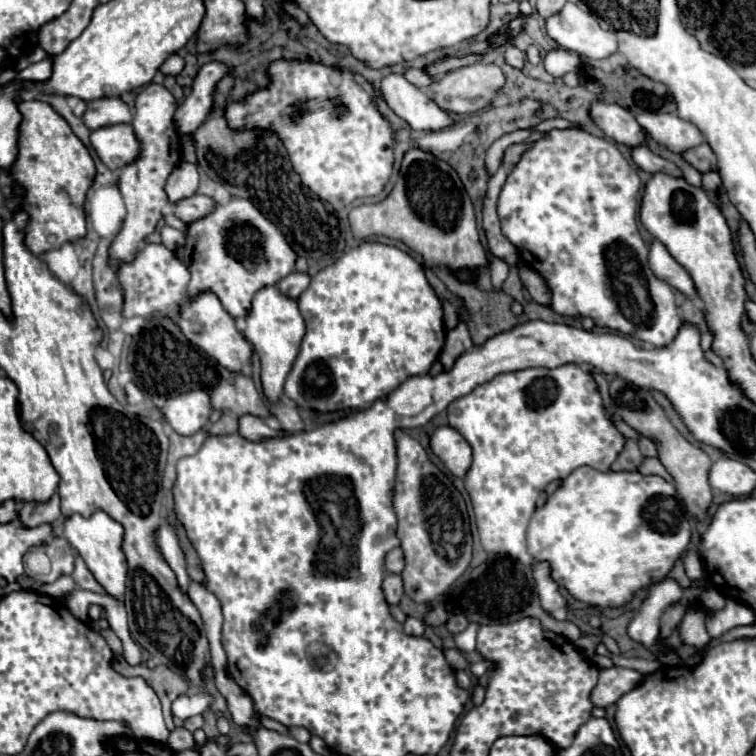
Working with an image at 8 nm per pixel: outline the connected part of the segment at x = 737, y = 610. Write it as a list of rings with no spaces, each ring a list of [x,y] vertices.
[[[727,599],[727,607],[719,609],[717,613],[707,615],[707,631],[711,637],[719,637],[727,633],[733,627],[741,625],[753,625],[755,623],[755,611],[749,605],[743,605],[741,601]]]

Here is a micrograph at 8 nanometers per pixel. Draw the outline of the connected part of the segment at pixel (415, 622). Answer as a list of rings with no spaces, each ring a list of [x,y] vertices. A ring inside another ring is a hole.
[[[407,617],[405,623],[403,623],[403,631],[407,635],[415,635],[415,637],[421,637],[423,631],[425,631],[425,625],[421,619],[415,619],[415,617]]]

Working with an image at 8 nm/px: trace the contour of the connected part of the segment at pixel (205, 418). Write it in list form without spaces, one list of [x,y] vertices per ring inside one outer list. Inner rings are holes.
[[[195,389],[167,399],[161,411],[173,431],[177,431],[179,435],[193,435],[201,427],[209,425],[211,403],[207,391]]]

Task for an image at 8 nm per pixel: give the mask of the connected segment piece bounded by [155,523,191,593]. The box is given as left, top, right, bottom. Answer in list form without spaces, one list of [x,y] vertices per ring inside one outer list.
[[[169,523],[161,525],[155,531],[155,541],[157,541],[157,549],[161,553],[161,557],[167,561],[167,565],[173,569],[179,589],[183,589],[183,593],[187,593],[187,587],[191,583],[189,575],[187,575],[187,567],[185,567],[185,555],[179,547],[179,539],[175,533],[175,527],[171,527]]]

